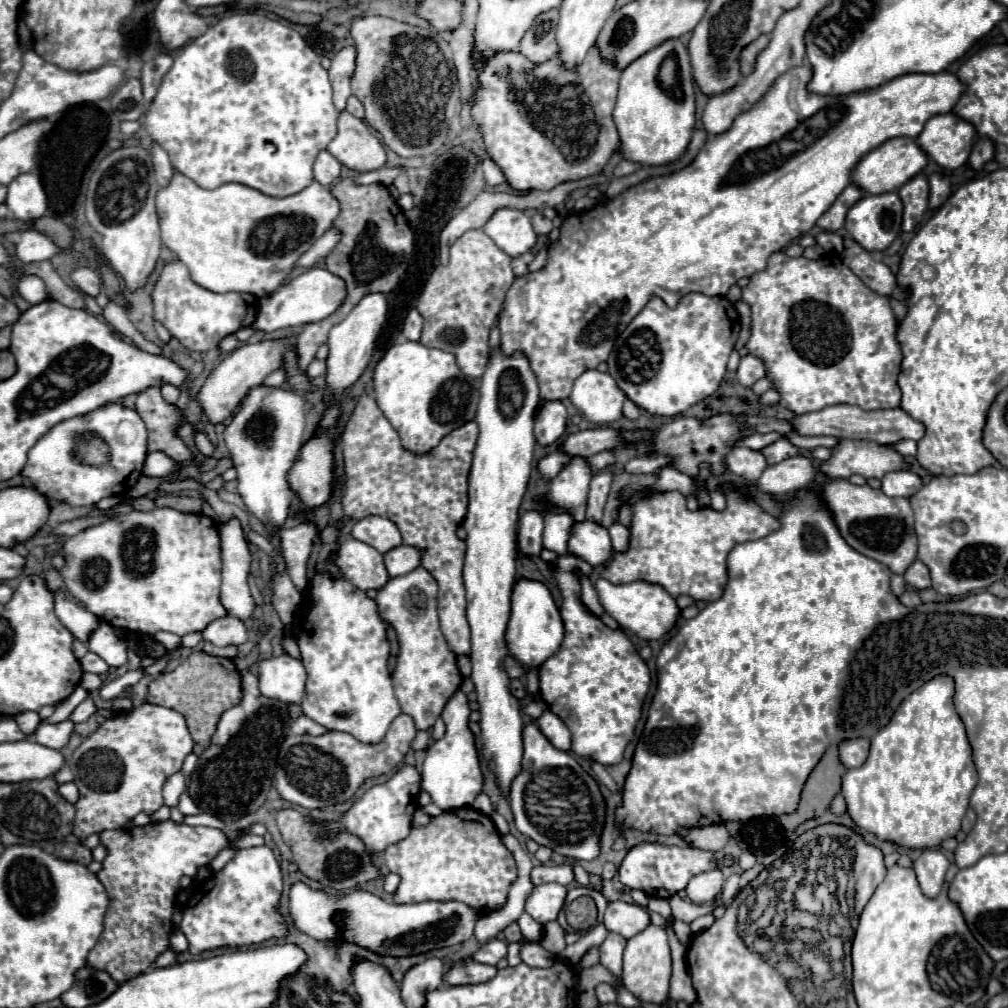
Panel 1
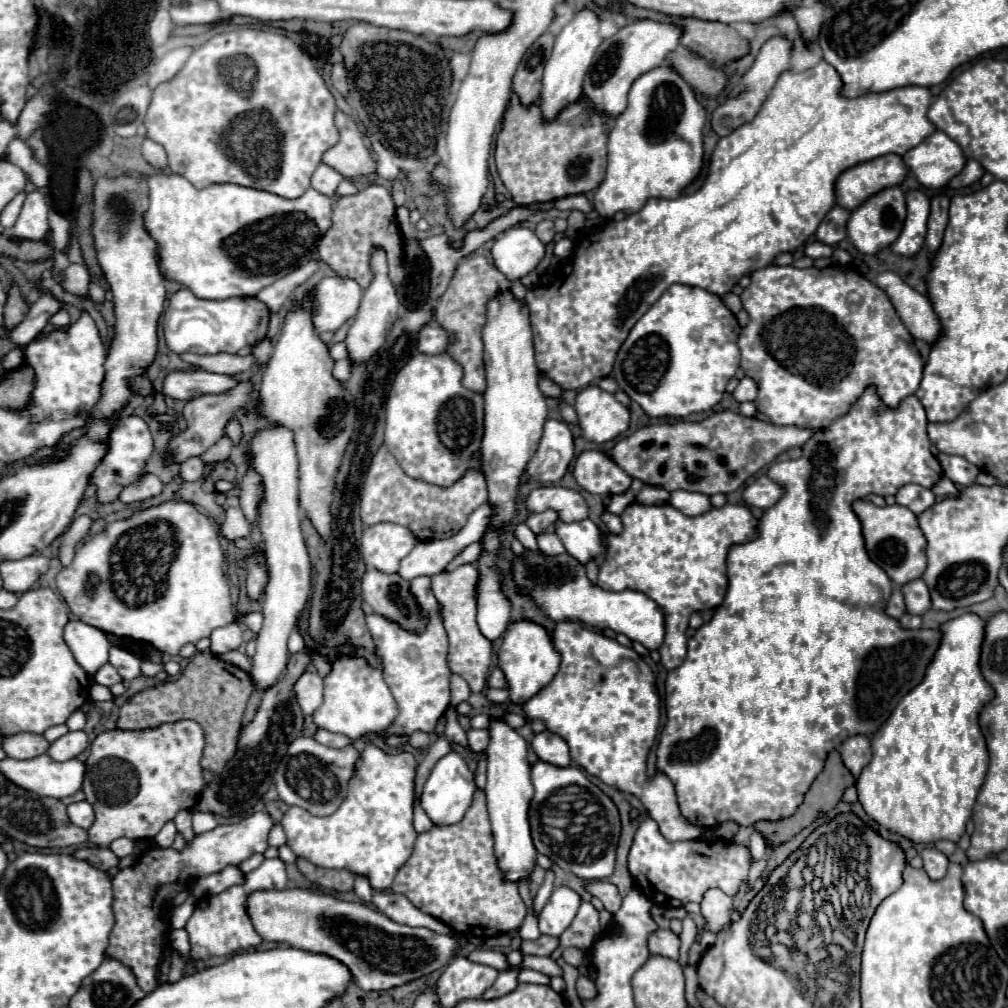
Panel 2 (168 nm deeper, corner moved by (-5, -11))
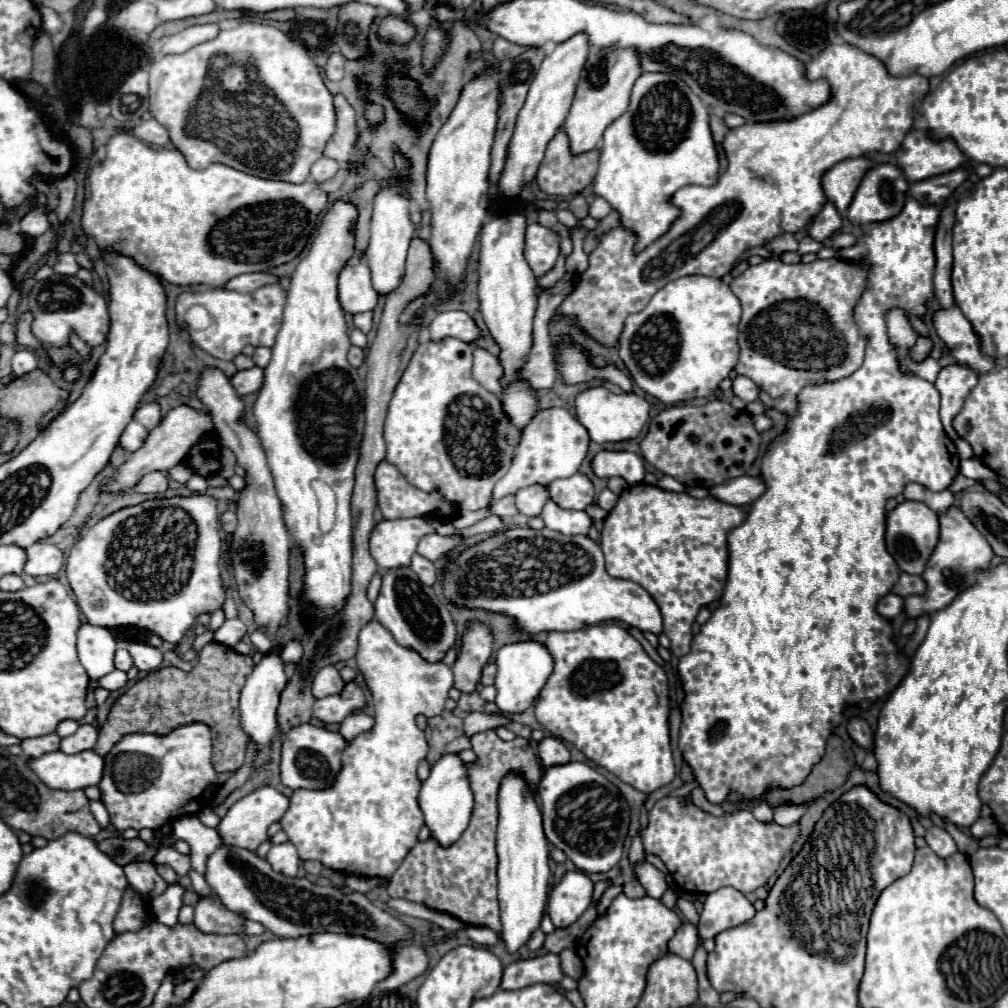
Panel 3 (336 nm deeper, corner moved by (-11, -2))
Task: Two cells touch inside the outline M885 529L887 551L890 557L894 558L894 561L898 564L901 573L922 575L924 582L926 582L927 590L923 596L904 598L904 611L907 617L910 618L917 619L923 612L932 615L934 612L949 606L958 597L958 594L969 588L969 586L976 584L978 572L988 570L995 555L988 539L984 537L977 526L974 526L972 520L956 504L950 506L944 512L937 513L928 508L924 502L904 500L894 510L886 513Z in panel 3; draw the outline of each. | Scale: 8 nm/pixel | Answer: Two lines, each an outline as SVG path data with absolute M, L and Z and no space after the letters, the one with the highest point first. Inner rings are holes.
M904 500L894 510L886 513L885 543L901 573L921 575L926 569L932 551L939 539L939 513L928 508L924 502Z
M956 504L939 513L938 521L939 539L930 555L924 573L921 574L926 582L927 590L923 596L904 598L904 611L910 618L917 619L923 612L932 615L949 606L958 597L958 594L976 584L978 572L988 570L995 555L988 539Z

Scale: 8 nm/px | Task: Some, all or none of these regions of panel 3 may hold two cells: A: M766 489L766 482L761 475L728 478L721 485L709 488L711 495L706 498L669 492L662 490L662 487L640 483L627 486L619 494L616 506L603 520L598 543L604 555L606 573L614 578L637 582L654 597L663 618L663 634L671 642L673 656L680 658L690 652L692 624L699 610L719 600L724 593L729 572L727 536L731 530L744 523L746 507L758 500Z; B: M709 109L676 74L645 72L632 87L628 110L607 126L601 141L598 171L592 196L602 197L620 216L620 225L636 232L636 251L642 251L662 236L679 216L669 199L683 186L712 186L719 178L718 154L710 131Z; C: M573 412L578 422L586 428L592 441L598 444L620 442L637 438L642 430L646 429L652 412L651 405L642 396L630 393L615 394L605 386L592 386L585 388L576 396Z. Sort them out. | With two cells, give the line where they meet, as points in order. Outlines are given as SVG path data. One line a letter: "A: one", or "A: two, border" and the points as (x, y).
A: two, border (711, 495), (728, 501), (745, 508)
B: one
C: one

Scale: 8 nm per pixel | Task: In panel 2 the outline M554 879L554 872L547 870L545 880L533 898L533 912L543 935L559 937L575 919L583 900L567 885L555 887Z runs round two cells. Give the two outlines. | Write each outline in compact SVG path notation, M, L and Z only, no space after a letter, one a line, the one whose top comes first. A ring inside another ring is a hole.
M547 870L547 873L545 873L545 880L539 891L536 892L536 896L533 898L534 916L539 917L539 913L542 912L542 908L544 908L545 904L548 902L550 894L554 891L554 879L554 872L552 870Z
M567 885L555 887L548 902L537 917L540 932L543 935L551 935L551 937L562 936L563 931L575 919L582 901L578 892Z

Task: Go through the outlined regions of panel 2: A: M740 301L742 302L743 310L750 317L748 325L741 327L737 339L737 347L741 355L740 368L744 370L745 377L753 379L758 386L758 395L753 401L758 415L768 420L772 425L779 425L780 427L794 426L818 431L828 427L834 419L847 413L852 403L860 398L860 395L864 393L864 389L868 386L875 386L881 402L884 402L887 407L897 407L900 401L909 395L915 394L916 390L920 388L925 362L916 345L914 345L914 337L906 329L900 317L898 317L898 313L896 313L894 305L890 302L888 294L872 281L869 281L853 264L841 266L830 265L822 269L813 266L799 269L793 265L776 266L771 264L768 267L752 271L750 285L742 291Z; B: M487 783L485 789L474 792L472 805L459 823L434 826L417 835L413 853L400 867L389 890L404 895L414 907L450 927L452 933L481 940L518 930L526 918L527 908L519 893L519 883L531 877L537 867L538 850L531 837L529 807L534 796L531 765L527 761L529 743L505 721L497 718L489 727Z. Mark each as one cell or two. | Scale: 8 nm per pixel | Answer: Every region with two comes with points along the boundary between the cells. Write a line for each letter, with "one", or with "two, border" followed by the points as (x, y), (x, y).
A: one
B: two, border (484, 790), (497, 866), (506, 880), (517, 885)

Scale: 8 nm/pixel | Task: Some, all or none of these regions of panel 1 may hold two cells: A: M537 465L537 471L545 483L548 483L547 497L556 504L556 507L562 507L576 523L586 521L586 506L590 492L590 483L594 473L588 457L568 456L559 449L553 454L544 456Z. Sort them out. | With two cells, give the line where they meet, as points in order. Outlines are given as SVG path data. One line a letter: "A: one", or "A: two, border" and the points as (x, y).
A: two, border (572, 456), (560, 470), (548, 483)

